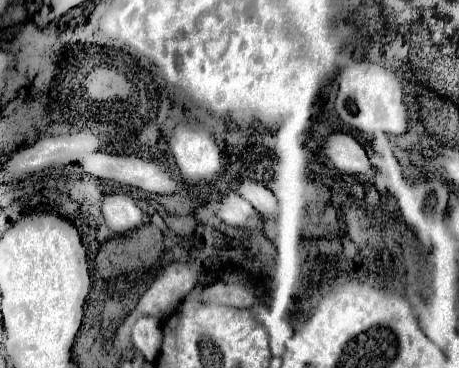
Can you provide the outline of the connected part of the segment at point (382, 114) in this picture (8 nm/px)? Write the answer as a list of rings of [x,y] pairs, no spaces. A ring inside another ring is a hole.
[[[369,60],[353,62],[341,70],[339,76],[339,94],[335,102],[337,116],[359,132],[375,134],[385,132],[389,136],[401,136],[409,132],[409,112],[403,100],[403,86],[397,76]]]

